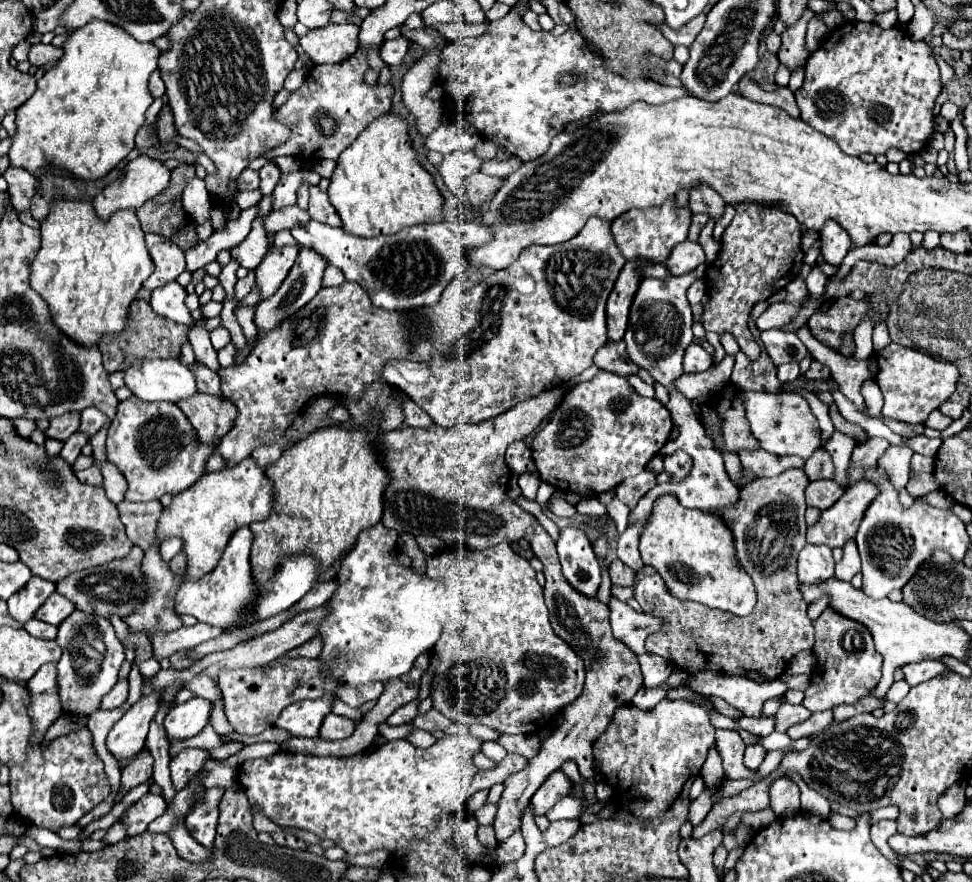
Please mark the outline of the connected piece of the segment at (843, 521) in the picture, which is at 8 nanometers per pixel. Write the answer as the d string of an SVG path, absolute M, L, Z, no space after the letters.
M861 480L853 486L847 486L843 498L839 498L839 502L835 502L835 506L827 508L825 512L821 512L821 518L815 526L807 528L807 542L811 544L825 544L829 548L835 546L843 546L849 538L853 538L859 530L859 524L867 512L867 508L871 506L871 502L879 496L879 486L875 482L869 480Z

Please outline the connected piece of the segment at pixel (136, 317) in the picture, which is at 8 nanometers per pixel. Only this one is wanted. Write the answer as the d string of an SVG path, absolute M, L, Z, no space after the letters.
M137 298L129 306L125 328L117 334L103 334L103 338L99 340L99 350L103 354L103 366L107 372L117 372L127 364L129 358L131 362L139 358L177 358L181 352L181 344L187 340L187 332L189 332L189 326L179 326L155 314L149 302Z

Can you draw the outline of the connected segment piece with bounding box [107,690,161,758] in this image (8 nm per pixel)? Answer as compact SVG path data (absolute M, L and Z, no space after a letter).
M151 690L151 694L141 696L111 728L107 736L107 750L115 758L131 758L139 750L143 750L149 724L159 710L159 696L159 690Z

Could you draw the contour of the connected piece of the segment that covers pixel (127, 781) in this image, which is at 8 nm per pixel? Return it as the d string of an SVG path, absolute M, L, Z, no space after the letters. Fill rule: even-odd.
M145 748L145 752L139 756L139 760L131 762L129 766L125 766L121 770L121 788L119 788L119 792L127 794L129 790L137 788L139 784L145 784L151 778L151 774L153 774L153 758Z

